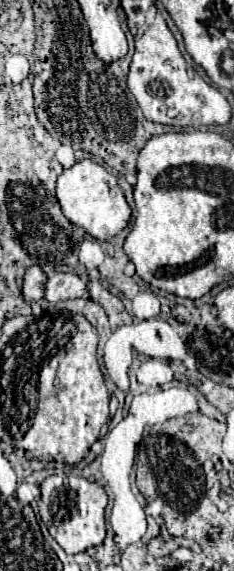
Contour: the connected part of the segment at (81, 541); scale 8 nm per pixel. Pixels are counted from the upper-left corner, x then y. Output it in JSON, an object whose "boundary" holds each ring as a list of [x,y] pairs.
{"boundary":[[[50,476],[40,484],[40,490],[42,490],[42,498],[38,502],[40,518],[66,554],[86,552],[88,548],[100,546],[104,542],[108,494],[100,484],[78,476]]]}

